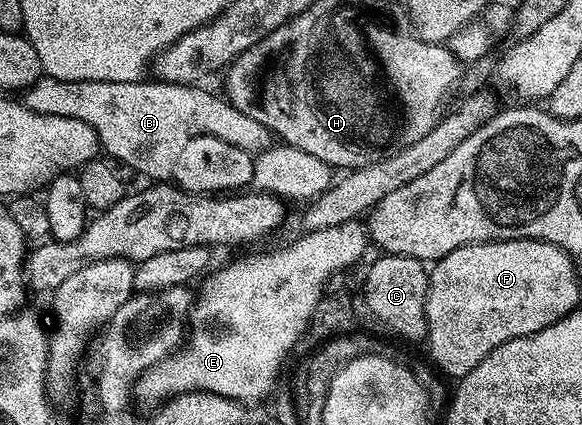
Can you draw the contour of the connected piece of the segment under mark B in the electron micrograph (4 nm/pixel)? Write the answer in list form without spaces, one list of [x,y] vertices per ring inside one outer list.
[[[43,75],[30,89],[24,90],[23,104],[39,115],[59,115],[87,123],[99,135],[102,150],[114,162],[120,163],[122,166],[124,166],[123,164],[130,165],[135,172],[145,177],[150,173],[158,174],[162,171],[169,152],[182,146],[181,139],[187,142],[196,136],[215,136],[248,151],[268,149],[271,145],[271,134],[268,129],[263,127],[263,123],[255,123],[255,119],[243,115],[243,111],[239,111],[235,106],[229,104],[224,96],[216,97],[215,94],[201,89],[205,87],[176,85],[160,79],[149,80],[64,81]]]

